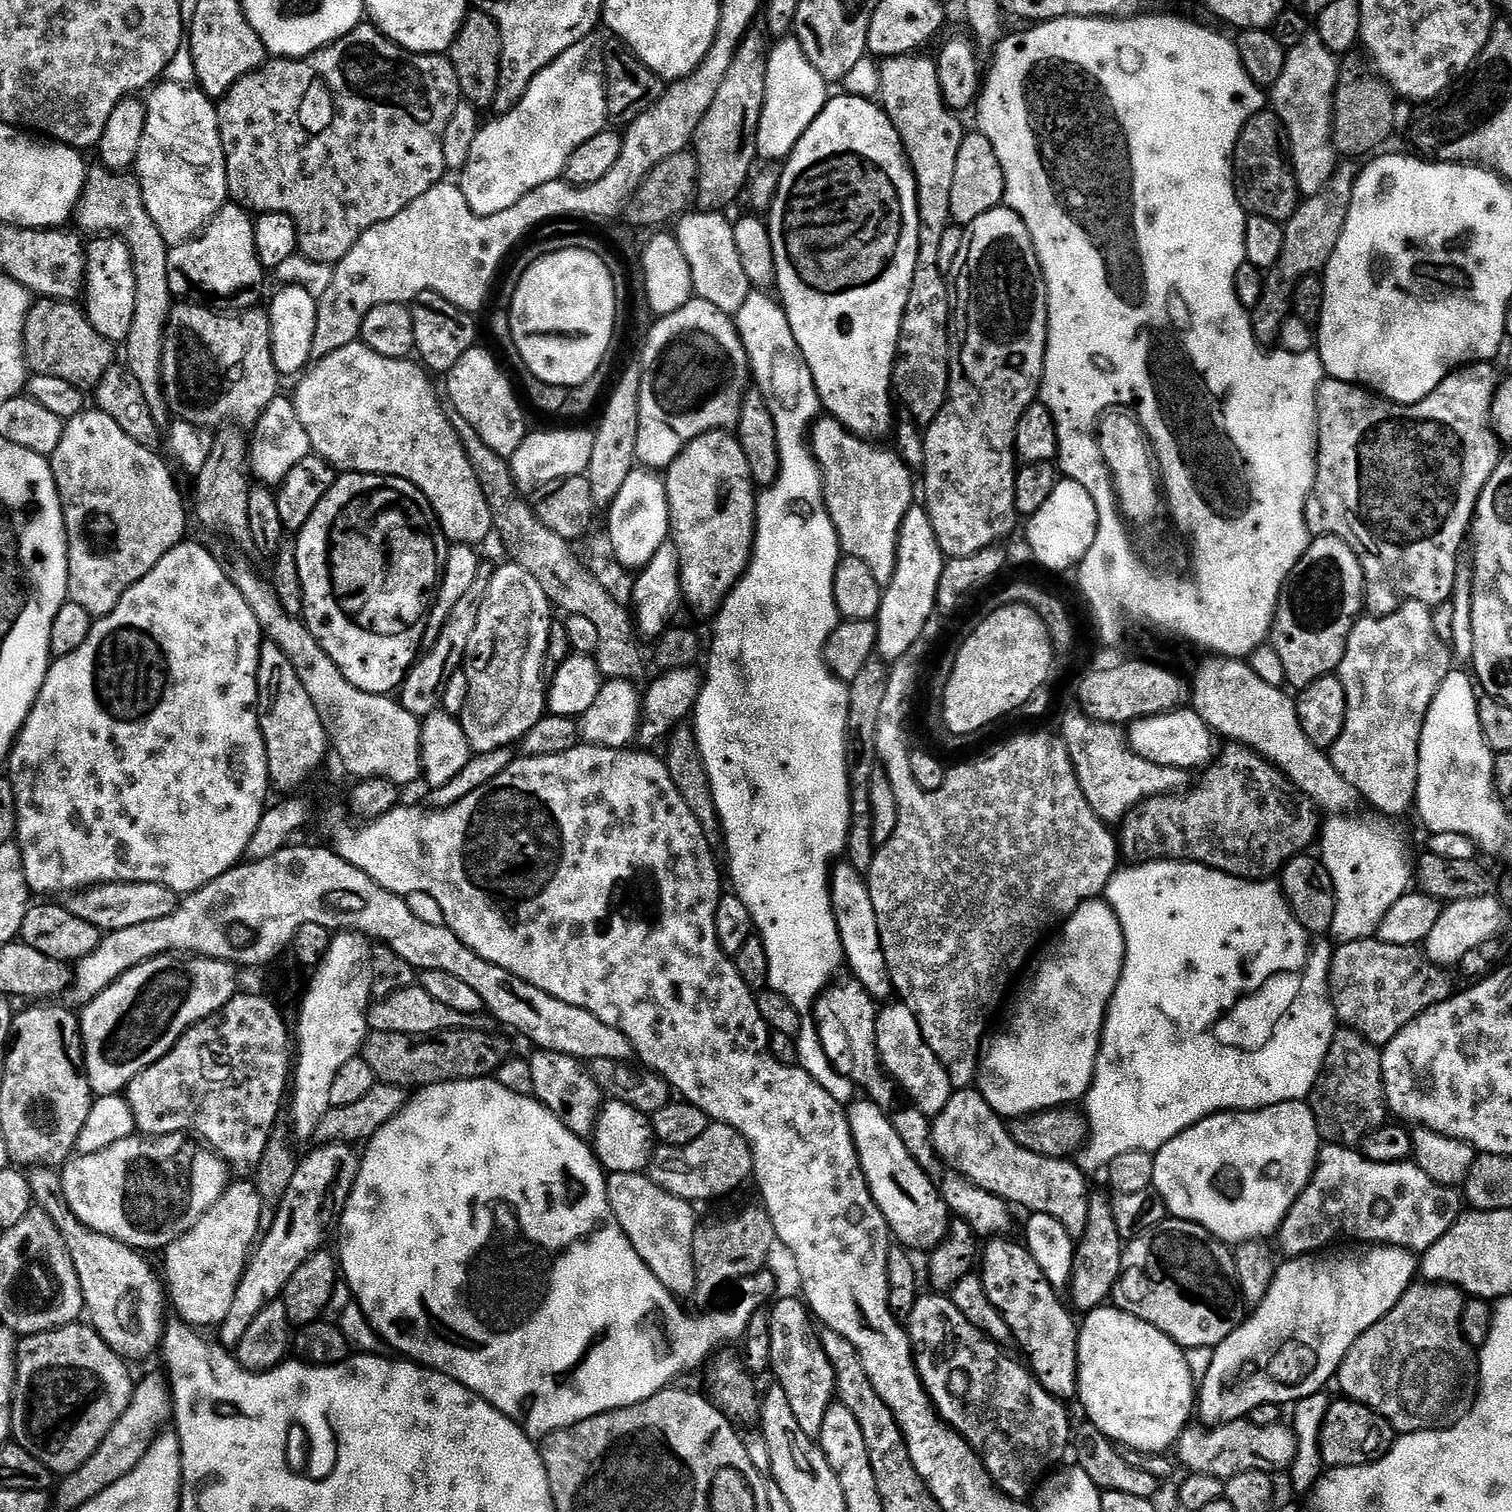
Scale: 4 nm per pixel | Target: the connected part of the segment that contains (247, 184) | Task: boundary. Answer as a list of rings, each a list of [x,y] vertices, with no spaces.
[[[361,26],[352,31],[351,36],[343,36],[320,48],[314,54],[303,56],[300,60],[285,60],[272,58],[257,68],[256,71],[246,74],[224,96],[219,97],[216,104],[216,113],[220,123],[220,137],[224,143],[224,157],[228,171],[228,195],[240,207],[251,210],[256,214],[281,212],[289,215],[297,226],[299,236],[299,251],[306,259],[314,263],[340,263],[345,254],[358,242],[358,238],[375,224],[386,222],[394,218],[394,214],[402,214],[414,198],[422,198],[426,190],[445,179],[446,167],[443,158],[443,134],[455,107],[462,101],[459,80],[455,74],[455,67],[451,59],[444,54],[396,54],[387,56],[380,48],[372,45],[372,39],[378,36],[377,29],[372,26]]]

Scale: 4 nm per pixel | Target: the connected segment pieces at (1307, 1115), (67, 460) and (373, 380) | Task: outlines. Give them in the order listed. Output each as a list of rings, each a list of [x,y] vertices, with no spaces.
[[[1291,1100],[1269,1108],[1258,1108],[1255,1112],[1217,1112],[1215,1116],[1208,1116],[1205,1120],[1199,1120],[1197,1124],[1190,1125],[1189,1128],[1184,1129],[1182,1134],[1178,1134],[1170,1142],[1166,1142],[1160,1147],[1160,1151],[1155,1153],[1152,1161],[1154,1166],[1152,1188],[1154,1192],[1164,1199],[1169,1214],[1177,1216],[1175,1218],[1177,1221],[1202,1226],[1225,1246],[1237,1246],[1252,1241],[1264,1242],[1268,1240],[1267,1236],[1275,1237],[1279,1233],[1286,1214],[1294,1206],[1296,1199],[1304,1192],[1304,1187],[1312,1181],[1312,1174],[1316,1170],[1316,1161],[1320,1158],[1322,1147],[1320,1126],[1316,1123],[1316,1112],[1313,1109],[1308,1109],[1308,1106],[1305,1101]]]
[[[85,410],[73,420],[65,423],[62,442],[58,442],[58,450],[54,450],[54,454],[50,458],[52,473],[56,479],[56,489],[60,495],[60,505],[64,511],[64,529],[68,535],[68,599],[71,603],[82,606],[82,610],[86,610],[94,618],[110,614],[114,610],[114,606],[118,606],[122,594],[126,594],[126,590],[130,590],[130,586],[134,586],[134,582],[138,582],[146,573],[154,570],[157,562],[175,544],[179,544],[185,539],[184,531],[188,528],[188,514],[190,518],[189,509],[188,512],[184,509],[180,488],[176,485],[176,480],[172,477],[167,462],[158,453],[152,451],[156,450],[147,444],[134,442],[134,438],[130,438],[130,434],[126,434],[126,430],[122,430],[122,426],[118,426],[118,422],[114,422],[114,418],[110,418],[110,414],[99,410],[93,410],[93,412]]]
[[[353,342],[334,350],[329,356],[315,361],[299,377],[300,385],[296,388],[294,401],[298,422],[306,426],[306,434],[310,434],[313,453],[332,465],[337,473],[360,472],[363,476],[382,476],[413,484],[428,499],[445,538],[452,540],[448,542],[480,546],[494,532],[486,494],[459,434],[448,420],[445,405],[442,400],[440,405],[428,381],[429,373],[420,364],[421,369],[410,361],[408,358],[386,358],[362,342]]]

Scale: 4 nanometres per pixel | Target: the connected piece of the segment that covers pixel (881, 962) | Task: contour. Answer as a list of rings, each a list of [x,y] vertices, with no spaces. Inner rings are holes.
[[[846,860],[839,861],[833,865],[830,873],[829,888],[831,890],[831,904],[835,914],[836,928],[839,930],[841,953],[850,968],[851,977],[865,988],[867,994],[876,1002],[884,1002],[888,996],[892,996],[894,989],[892,979],[886,966],[885,952],[882,950],[881,935],[878,934],[877,915],[874,914],[874,906],[870,899],[867,881],[863,873],[858,872]]]

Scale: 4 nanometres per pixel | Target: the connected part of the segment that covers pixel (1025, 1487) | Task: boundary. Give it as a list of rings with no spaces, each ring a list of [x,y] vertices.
[[[944,1294],[927,1295],[913,1306],[906,1324],[920,1381],[939,1412],[940,1419],[963,1434],[969,1446],[980,1455],[986,1470],[992,1475],[992,1481],[1007,1496],[1027,1501],[1028,1491],[1032,1487],[1033,1491],[1041,1483],[1045,1473],[1056,1466],[1051,1464],[1058,1463],[1063,1458],[1064,1451],[1067,1453],[1073,1443],[1074,1421],[1069,1409],[1063,1399],[1056,1399],[1048,1393],[1023,1363],[1020,1365],[1007,1356],[1001,1345],[971,1325],[952,1299]]]

